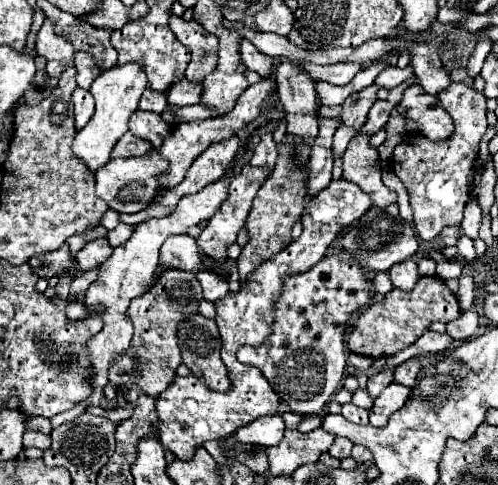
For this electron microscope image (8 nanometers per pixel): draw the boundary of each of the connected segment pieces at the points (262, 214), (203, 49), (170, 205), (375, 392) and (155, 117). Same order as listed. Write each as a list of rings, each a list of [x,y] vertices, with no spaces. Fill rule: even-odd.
[[[290,141],[280,143],[280,155],[276,161],[276,167],[272,175],[266,179],[266,183],[260,187],[252,211],[246,221],[246,229],[250,233],[248,245],[242,249],[240,257],[236,259],[238,273],[240,273],[240,283],[246,285],[248,275],[254,273],[262,263],[272,259],[276,253],[286,249],[292,243],[292,225],[300,221],[304,205],[302,205],[302,177],[306,177],[306,169],[290,169]]]
[[[170,13],[170,29],[178,35],[178,41],[184,43],[192,53],[192,63],[186,69],[186,77],[192,81],[202,81],[208,73],[214,71],[218,61],[218,37],[208,33],[194,19],[186,21]]]
[[[232,135],[230,139],[212,143],[192,163],[192,167],[186,173],[184,181],[180,185],[176,185],[174,189],[170,189],[170,193],[166,195],[166,201],[162,201],[162,205],[154,205],[154,209],[144,209],[144,211],[140,211],[136,215],[120,213],[120,223],[138,225],[138,221],[144,221],[146,217],[166,215],[170,209],[174,209],[174,205],[178,203],[180,197],[190,195],[190,193],[198,193],[198,189],[206,187],[208,183],[218,181],[218,177],[222,177],[222,173],[226,173],[226,169],[230,167],[230,161],[234,161],[234,157],[238,155],[240,147],[242,147],[242,141],[238,139],[238,135]]]
[[[390,369],[372,375],[372,377],[368,379],[368,395],[370,395],[370,399],[376,399],[376,397],[380,395],[380,391],[382,391],[386,385],[390,385],[390,383],[392,383],[392,371],[390,371]]]
[[[136,111],[130,119],[130,131],[142,139],[148,139],[156,149],[162,145],[164,137],[170,135],[172,125],[166,123],[158,113],[152,111]]]

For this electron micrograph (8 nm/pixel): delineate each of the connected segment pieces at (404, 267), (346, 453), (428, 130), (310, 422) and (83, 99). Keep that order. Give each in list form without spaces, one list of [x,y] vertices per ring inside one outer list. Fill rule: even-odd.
[[[414,259],[402,261],[402,263],[394,265],[394,267],[388,271],[388,275],[390,275],[390,281],[394,283],[394,287],[400,287],[400,289],[408,291],[408,289],[412,289],[412,287],[416,285],[416,281],[418,281],[418,277],[420,277],[420,273],[418,273],[418,263],[416,263]]]
[[[336,437],[334,443],[330,445],[328,453],[336,459],[344,459],[344,457],[350,457],[350,451],[352,451],[352,441],[346,439],[346,437]]]
[[[410,85],[404,91],[402,101],[396,105],[396,111],[402,117],[408,117],[418,123],[418,131],[432,141],[442,141],[454,131],[452,117],[444,111],[436,95],[428,95],[420,85]]]
[[[314,415],[314,417],[304,417],[304,419],[300,421],[300,425],[298,425],[298,431],[300,431],[300,433],[314,431],[314,429],[318,429],[318,427],[320,427],[320,423],[322,423],[322,417],[320,417],[320,415]]]
[[[78,87],[72,93],[72,103],[74,103],[74,115],[76,115],[76,129],[80,131],[94,113],[94,97],[90,91]]]

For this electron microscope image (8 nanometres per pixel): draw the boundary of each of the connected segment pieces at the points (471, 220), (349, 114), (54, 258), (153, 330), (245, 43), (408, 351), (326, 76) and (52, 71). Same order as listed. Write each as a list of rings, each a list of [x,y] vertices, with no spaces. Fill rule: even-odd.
[[[470,199],[468,205],[466,205],[466,209],[464,209],[464,219],[462,219],[460,227],[474,241],[478,237],[480,223],[482,223],[482,209],[480,209],[480,205],[478,205],[476,199]]]
[[[370,85],[362,91],[356,91],[350,97],[346,97],[346,101],[342,105],[320,107],[318,115],[322,119],[338,119],[340,125],[346,125],[346,127],[352,127],[358,131],[358,129],[362,129],[362,125],[368,119],[368,111],[376,101],[376,91],[378,91],[378,87]]]
[[[62,245],[54,253],[42,253],[42,257],[32,257],[28,261],[28,265],[34,271],[34,275],[44,277],[44,279],[60,277],[66,271],[70,271],[74,275],[80,275],[82,273],[82,269],[78,267],[76,257],[70,253],[68,245]]]
[[[172,267],[160,275],[154,287],[132,299],[128,307],[128,315],[134,323],[134,337],[128,347],[128,353],[118,357],[118,361],[114,361],[114,365],[110,367],[110,375],[108,375],[110,383],[104,389],[108,403],[114,401],[114,389],[118,389],[118,385],[126,385],[126,399],[130,405],[136,405],[140,393],[156,399],[174,381],[176,369],[182,363],[180,347],[178,347],[178,325],[188,317],[198,315],[198,305],[202,299],[204,299],[202,287],[198,279],[192,273]],[[134,357],[140,359],[140,369],[142,369],[140,381],[130,381]]]
[[[242,39],[238,43],[238,53],[244,61],[244,65],[252,71],[256,71],[260,77],[266,77],[272,73],[272,57],[260,53],[248,39]]]
[[[426,331],[414,345],[402,349],[400,353],[396,353],[394,357],[386,359],[388,367],[398,367],[400,363],[420,355],[420,353],[442,353],[446,349],[450,349],[454,343],[454,339],[450,339],[446,333],[434,333],[434,331]]]
[[[302,63],[302,67],[314,81],[328,81],[332,85],[350,83],[354,79],[354,75],[362,69],[360,63],[336,63],[336,65],[330,65],[330,67]]]
[[[44,21],[36,35],[36,53],[46,57],[46,73],[50,77],[60,77],[62,69],[74,63],[76,51],[68,41],[62,41],[62,37],[54,33],[52,21]]]

